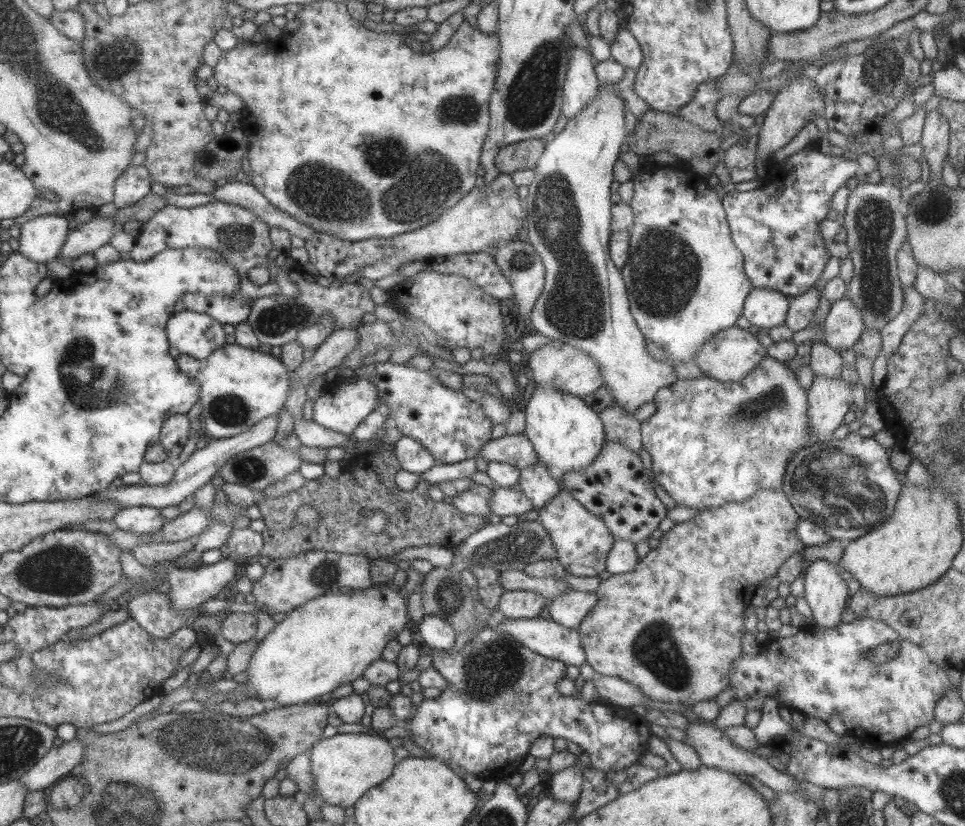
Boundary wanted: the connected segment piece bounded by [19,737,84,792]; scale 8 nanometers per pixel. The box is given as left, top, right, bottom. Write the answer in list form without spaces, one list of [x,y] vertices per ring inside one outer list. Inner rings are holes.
[[[76,737],[63,741],[57,748],[51,747],[39,757],[22,773],[19,780],[27,787],[28,792],[42,791],[73,770],[81,762],[83,753],[84,744]]]

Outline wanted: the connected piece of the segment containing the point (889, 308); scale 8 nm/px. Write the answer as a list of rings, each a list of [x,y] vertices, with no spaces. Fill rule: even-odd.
[[[882,180],[875,184],[857,183],[849,187],[847,208],[839,221],[845,228],[848,257],[854,266],[846,292],[861,313],[864,328],[879,331],[902,307],[903,286],[897,276],[895,255],[901,243],[906,240],[907,231],[900,190]]]

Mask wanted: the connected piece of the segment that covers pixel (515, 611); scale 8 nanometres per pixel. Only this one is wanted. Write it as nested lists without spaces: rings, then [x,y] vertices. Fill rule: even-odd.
[[[529,590],[503,591],[498,601],[497,611],[505,618],[531,618],[539,617],[539,613],[546,600]]]

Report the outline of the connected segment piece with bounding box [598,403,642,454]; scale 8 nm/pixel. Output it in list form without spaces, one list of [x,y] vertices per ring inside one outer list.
[[[617,403],[608,404],[598,417],[607,441],[620,442],[638,454],[642,448],[639,421],[626,415]]]

